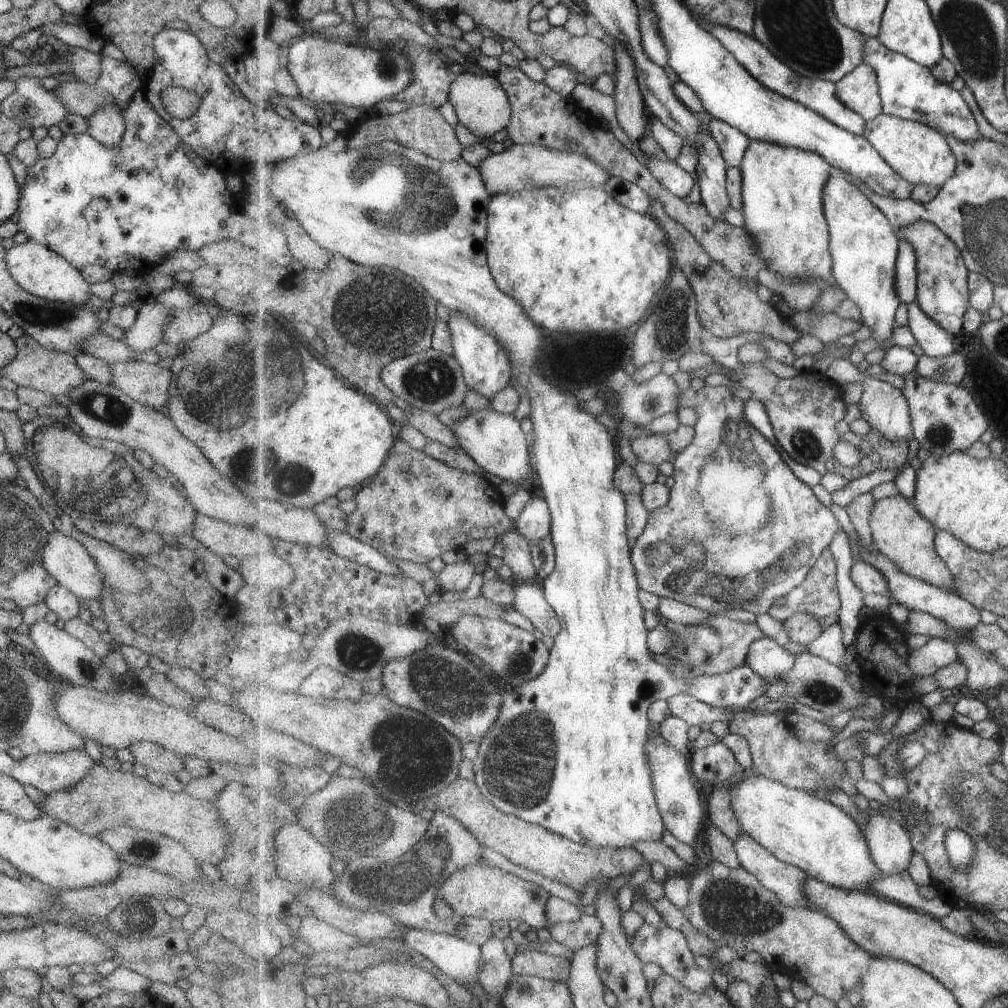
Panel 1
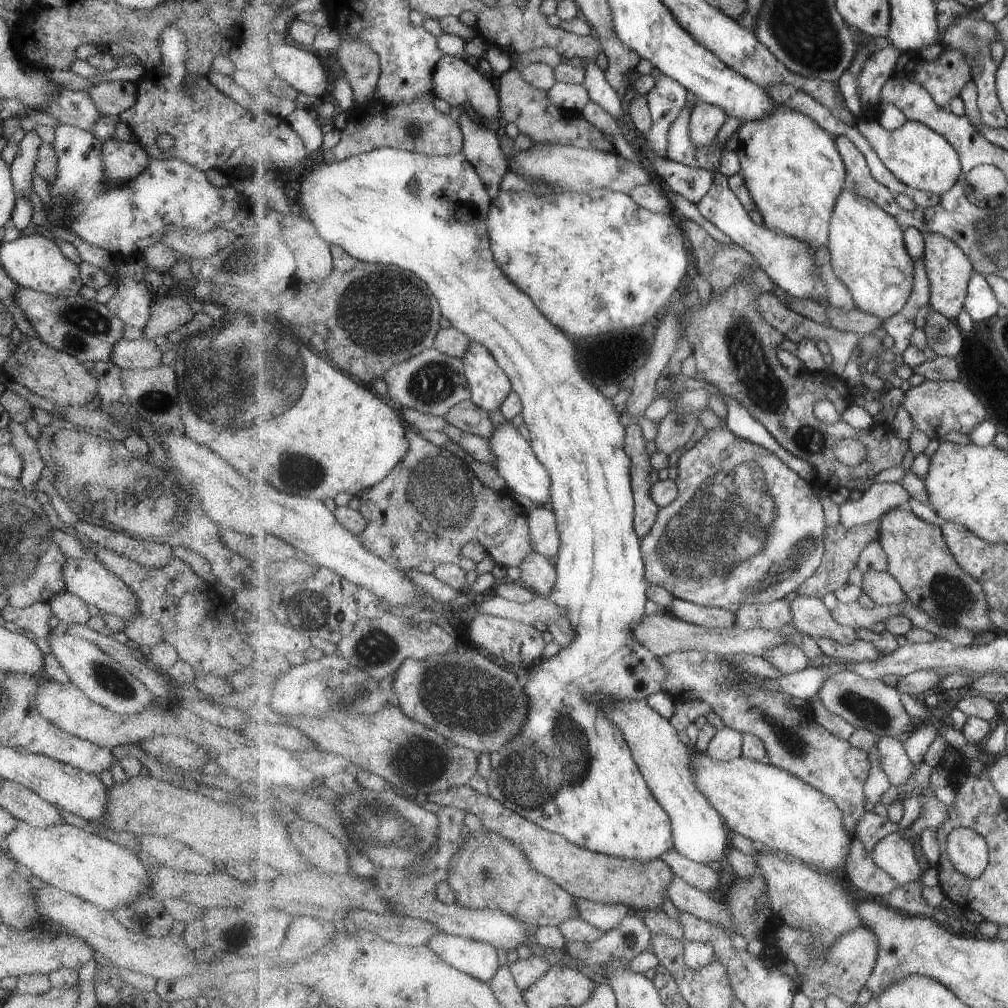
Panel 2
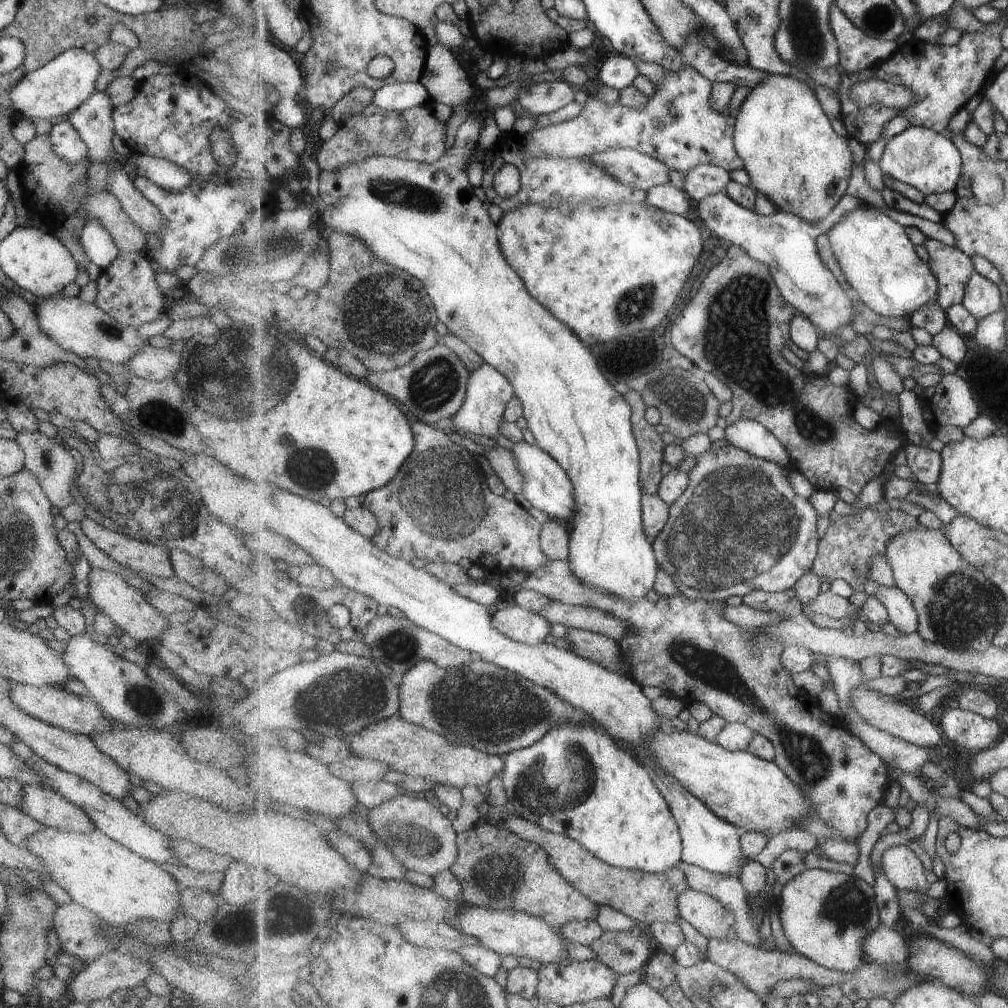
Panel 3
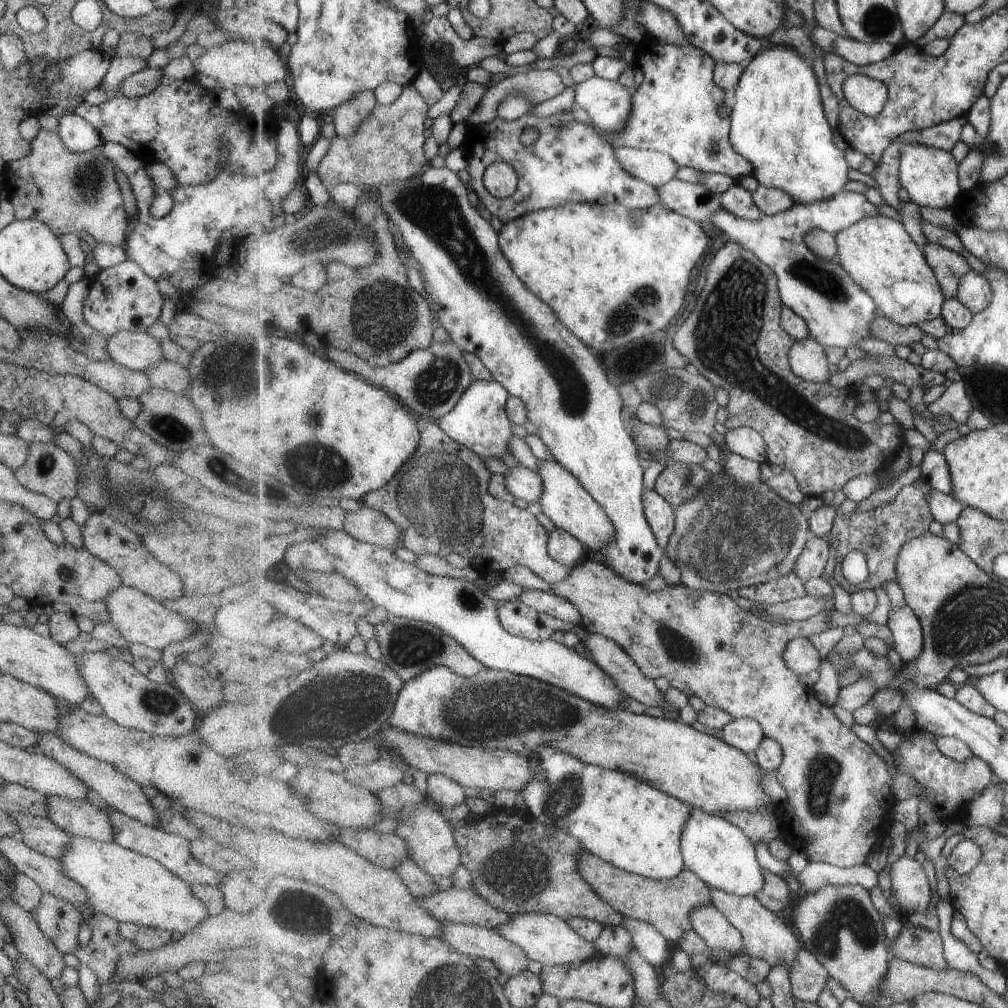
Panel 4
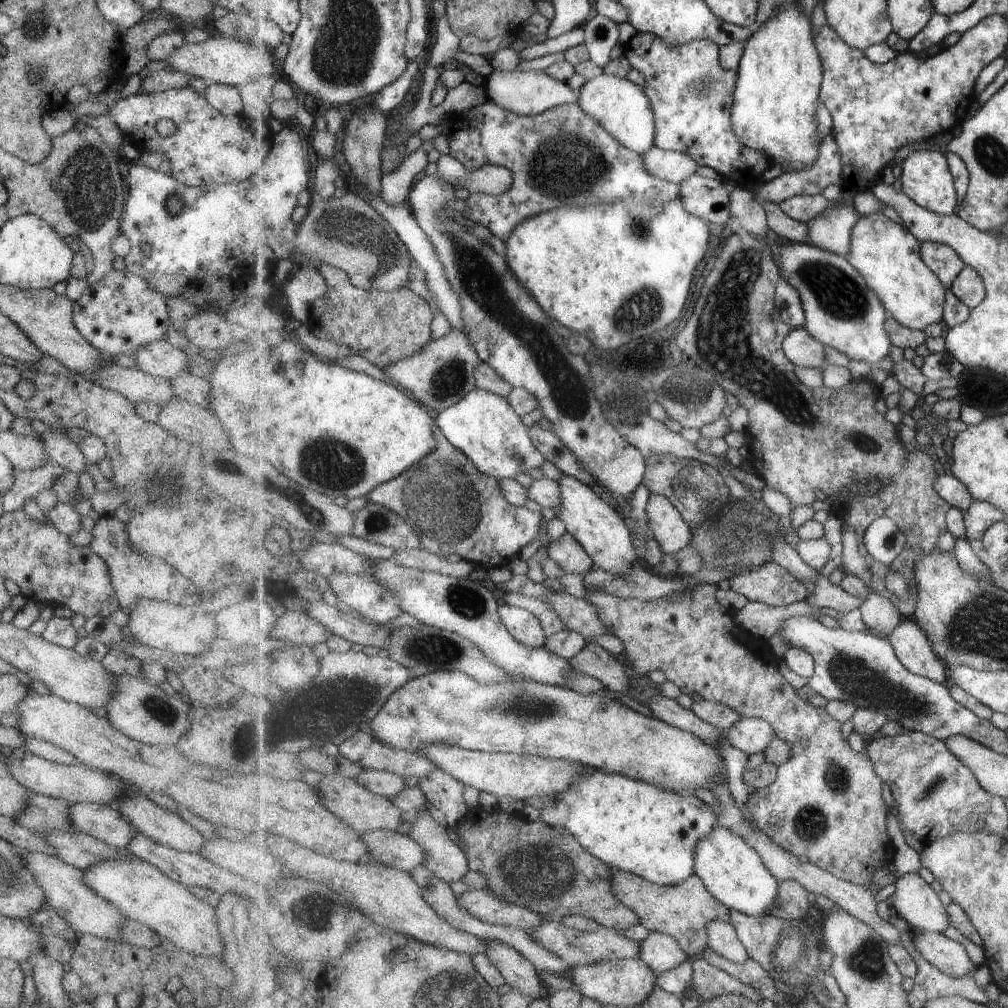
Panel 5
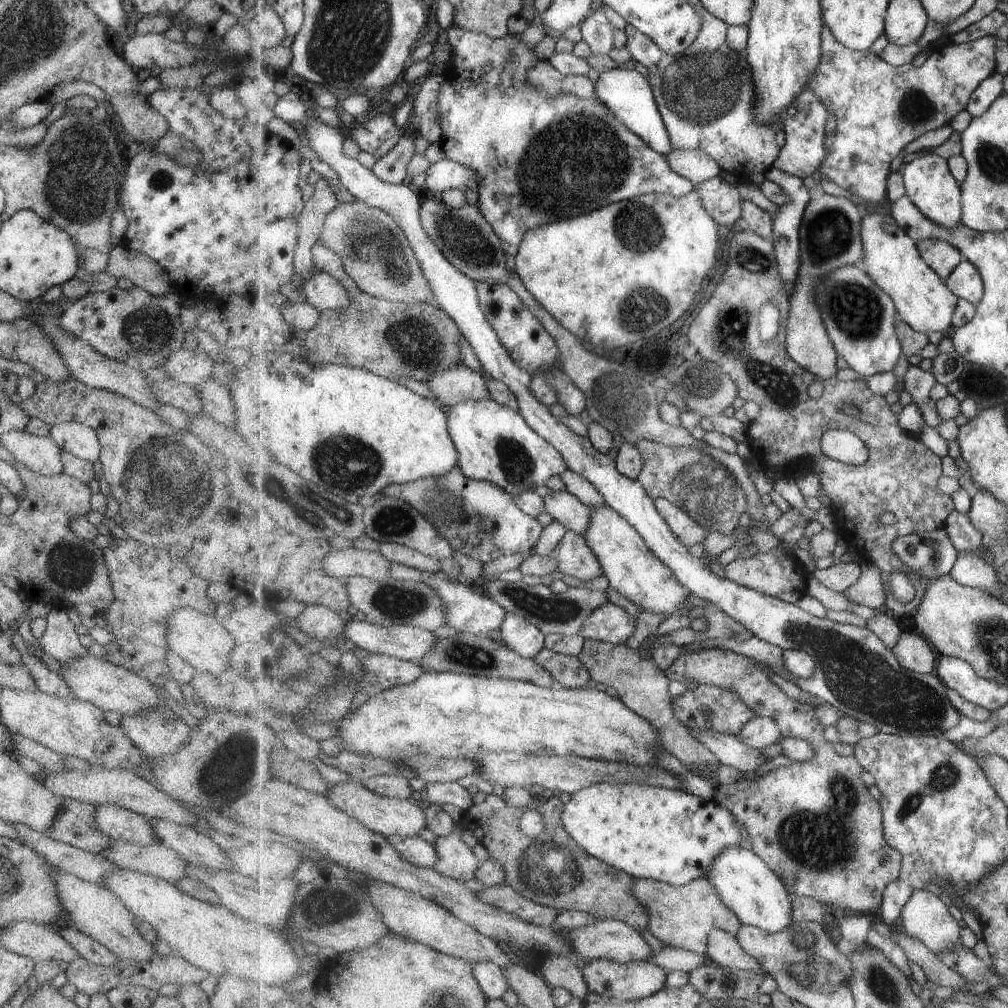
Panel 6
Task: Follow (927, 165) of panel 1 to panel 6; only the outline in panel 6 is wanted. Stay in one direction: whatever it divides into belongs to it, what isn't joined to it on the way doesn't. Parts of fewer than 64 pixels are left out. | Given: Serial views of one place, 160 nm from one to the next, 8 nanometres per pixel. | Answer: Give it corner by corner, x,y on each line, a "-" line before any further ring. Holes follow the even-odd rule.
930,153
910,158
906,161
903,179
907,195
927,218
931,218
931,221
937,222
939,226
949,228
949,230
964,224
962,184
951,173
948,160

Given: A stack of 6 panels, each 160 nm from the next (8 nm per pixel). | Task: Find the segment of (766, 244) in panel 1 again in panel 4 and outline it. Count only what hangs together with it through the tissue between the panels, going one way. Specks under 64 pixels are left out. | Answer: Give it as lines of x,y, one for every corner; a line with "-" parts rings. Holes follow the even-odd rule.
775,44
764,49
747,64
734,93
736,97
731,102
729,115
730,140
738,154
755,164
755,177
760,184
781,188
801,204
819,202
842,192
843,186
849,182
851,166
847,163
845,151
835,144
834,131
821,104
821,88
814,64
809,58
787,46

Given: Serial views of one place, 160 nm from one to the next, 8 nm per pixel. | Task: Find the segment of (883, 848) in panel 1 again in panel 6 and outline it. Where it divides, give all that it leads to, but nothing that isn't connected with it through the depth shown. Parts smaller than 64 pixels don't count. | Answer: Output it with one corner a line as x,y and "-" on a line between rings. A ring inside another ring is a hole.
915,890
913,896
905,909
903,915
898,921
898,927
901,931
911,938
921,940
933,954
941,956
941,952
945,954
947,950
953,950
955,946
961,944
961,924
955,920
955,916
949,912
947,904
933,892
929,890

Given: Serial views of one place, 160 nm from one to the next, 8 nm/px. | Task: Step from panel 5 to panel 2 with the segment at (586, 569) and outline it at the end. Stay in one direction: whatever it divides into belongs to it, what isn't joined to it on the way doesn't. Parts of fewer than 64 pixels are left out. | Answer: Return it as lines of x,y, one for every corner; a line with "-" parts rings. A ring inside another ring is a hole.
534,505
529,511
531,524
531,540
533,548
546,558
559,556
561,550
561,534
555,512
548,506

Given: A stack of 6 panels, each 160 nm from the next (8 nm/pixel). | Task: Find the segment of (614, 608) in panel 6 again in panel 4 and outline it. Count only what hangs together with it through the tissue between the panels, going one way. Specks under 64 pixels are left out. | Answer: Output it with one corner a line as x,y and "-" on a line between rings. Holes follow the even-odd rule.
527,589
521,594
520,600
527,606
531,606
539,612
545,612
554,618
559,618
563,622
569,622
575,626
582,624
583,614
579,612
576,604
557,596
556,593

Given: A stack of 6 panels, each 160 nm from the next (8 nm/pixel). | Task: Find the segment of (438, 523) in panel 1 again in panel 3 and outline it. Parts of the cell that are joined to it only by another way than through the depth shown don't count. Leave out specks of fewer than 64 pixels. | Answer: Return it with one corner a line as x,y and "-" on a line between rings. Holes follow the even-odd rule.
416,421
412,430
415,446
411,457
389,484
369,492
364,498
364,508
381,520
379,534
371,539
375,546
408,562
419,558
426,562
459,563
465,558
486,573
507,574
512,570
523,570
531,574
551,564
541,543
543,524
521,504
491,490
476,454
447,438
446,430
435,425

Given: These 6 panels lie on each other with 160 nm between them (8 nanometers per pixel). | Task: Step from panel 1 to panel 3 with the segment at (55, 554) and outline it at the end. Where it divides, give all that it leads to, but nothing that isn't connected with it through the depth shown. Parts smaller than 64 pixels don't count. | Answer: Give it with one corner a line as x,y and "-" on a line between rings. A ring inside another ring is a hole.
91,567
87,576
89,586
89,597
91,602
99,608
99,611
105,614
111,622
119,628
122,633
129,634
137,644
147,642
148,640
157,640
161,632
169,628
167,618
164,618
149,602
145,596
141,595
139,590
135,589
125,582
125,580
114,574
99,568

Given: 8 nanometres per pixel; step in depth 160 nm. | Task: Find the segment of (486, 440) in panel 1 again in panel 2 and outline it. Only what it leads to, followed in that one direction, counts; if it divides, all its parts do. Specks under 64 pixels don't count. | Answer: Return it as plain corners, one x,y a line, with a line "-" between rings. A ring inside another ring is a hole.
505,421
504,424
496,427
493,438
489,440
491,450
497,456
494,468
507,480
508,488
519,495
529,498
534,505
549,507
552,502
551,484
553,484
553,478
551,478
549,468
539,460
539,456
537,456
531,442
527,442
510,421

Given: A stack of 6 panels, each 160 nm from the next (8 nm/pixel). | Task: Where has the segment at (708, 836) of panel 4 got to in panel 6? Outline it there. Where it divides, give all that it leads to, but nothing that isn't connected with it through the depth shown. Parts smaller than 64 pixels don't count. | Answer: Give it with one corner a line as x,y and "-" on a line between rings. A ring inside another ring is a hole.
741,846
727,848
711,866
708,880
717,888
721,900
739,916
743,925
755,926
769,933
781,932
792,926
793,902
788,888
767,862
752,849

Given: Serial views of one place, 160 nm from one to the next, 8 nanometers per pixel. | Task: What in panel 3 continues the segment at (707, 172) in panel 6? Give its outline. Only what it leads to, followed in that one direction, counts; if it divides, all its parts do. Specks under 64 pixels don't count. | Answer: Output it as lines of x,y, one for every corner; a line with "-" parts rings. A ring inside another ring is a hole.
613,148
597,152
593,154
591,160
631,188
648,192
655,186
670,182
671,168
665,162
660,162
657,158
642,154
633,148

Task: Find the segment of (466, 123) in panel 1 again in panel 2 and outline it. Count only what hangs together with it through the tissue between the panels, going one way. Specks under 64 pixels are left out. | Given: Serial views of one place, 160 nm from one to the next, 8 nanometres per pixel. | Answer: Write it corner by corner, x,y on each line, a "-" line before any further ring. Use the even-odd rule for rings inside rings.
445,54
435,68
434,94
438,99
445,100
451,107
469,104
486,121
495,121
502,118
502,114
500,94
491,81
487,80
480,70
475,70
464,58

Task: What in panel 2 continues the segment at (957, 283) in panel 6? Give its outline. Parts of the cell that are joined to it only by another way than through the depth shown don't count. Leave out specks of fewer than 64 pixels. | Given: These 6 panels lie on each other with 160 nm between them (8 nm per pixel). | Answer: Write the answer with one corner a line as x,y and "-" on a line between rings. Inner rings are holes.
974,272
968,286
968,296
965,309
973,316
977,324
993,318
999,310
999,298
993,291
983,273

